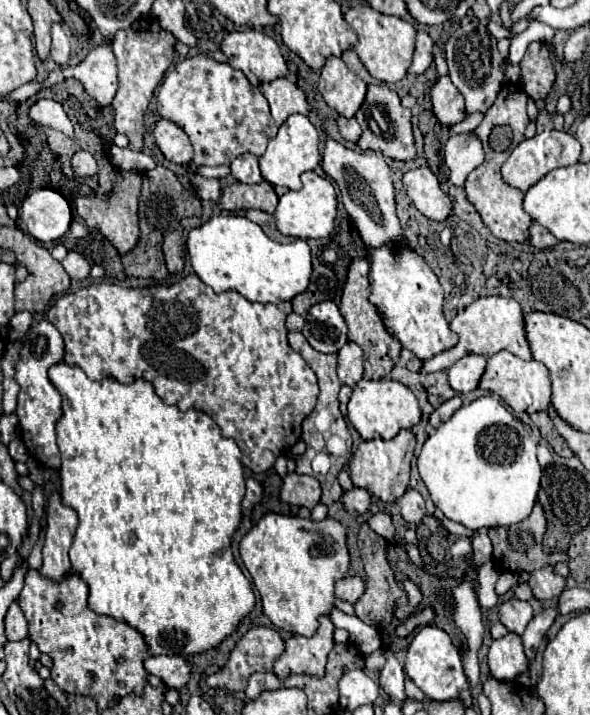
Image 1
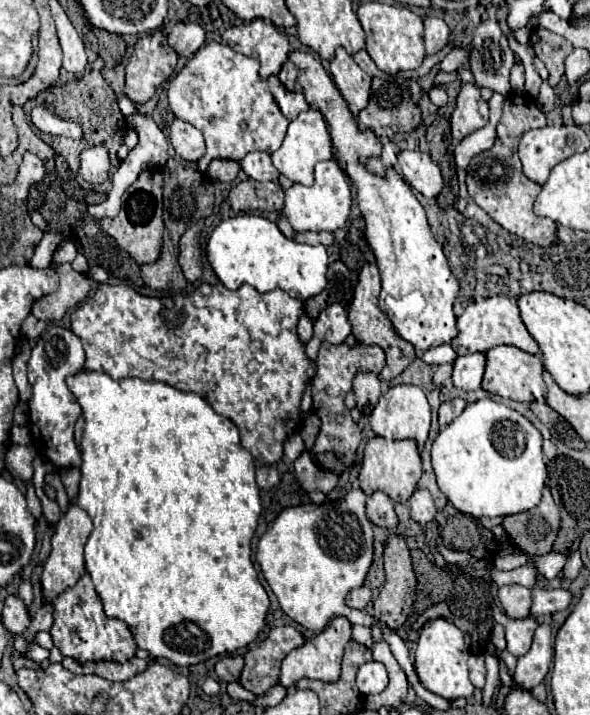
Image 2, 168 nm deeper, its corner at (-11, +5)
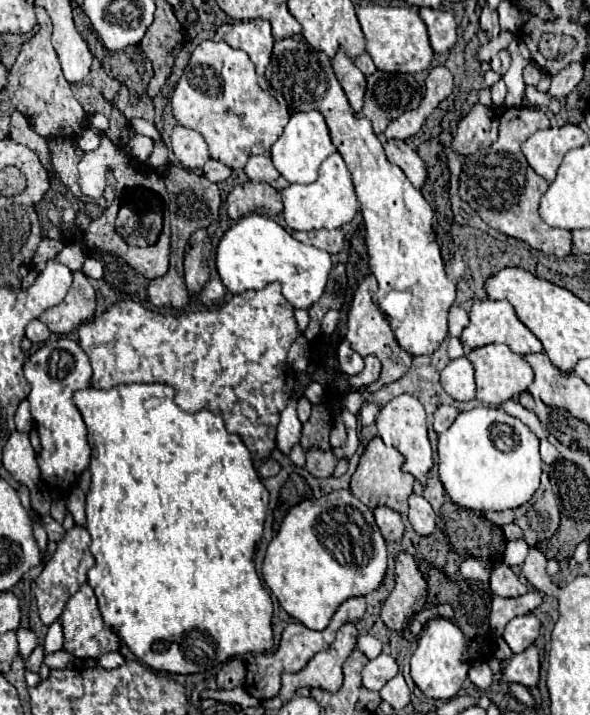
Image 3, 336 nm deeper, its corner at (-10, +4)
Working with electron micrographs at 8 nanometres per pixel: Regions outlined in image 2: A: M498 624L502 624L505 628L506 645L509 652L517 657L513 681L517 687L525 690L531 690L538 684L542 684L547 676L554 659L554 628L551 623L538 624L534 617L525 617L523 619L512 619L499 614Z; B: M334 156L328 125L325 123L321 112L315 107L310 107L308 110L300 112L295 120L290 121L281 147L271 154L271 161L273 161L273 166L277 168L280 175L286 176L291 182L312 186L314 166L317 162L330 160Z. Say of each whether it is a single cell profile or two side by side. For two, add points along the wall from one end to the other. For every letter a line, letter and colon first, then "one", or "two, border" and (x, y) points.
A: two, border (538, 624), (534, 629), (531, 645), (525, 653), (517, 658)
B: one

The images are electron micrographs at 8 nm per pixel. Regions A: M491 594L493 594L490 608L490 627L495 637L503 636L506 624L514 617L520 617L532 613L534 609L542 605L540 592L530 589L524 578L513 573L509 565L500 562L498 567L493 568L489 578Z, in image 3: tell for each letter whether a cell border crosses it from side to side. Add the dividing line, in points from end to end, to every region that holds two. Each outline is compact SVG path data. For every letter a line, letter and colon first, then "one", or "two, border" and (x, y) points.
A: two, border (530, 589), (514, 597), (493, 595)

